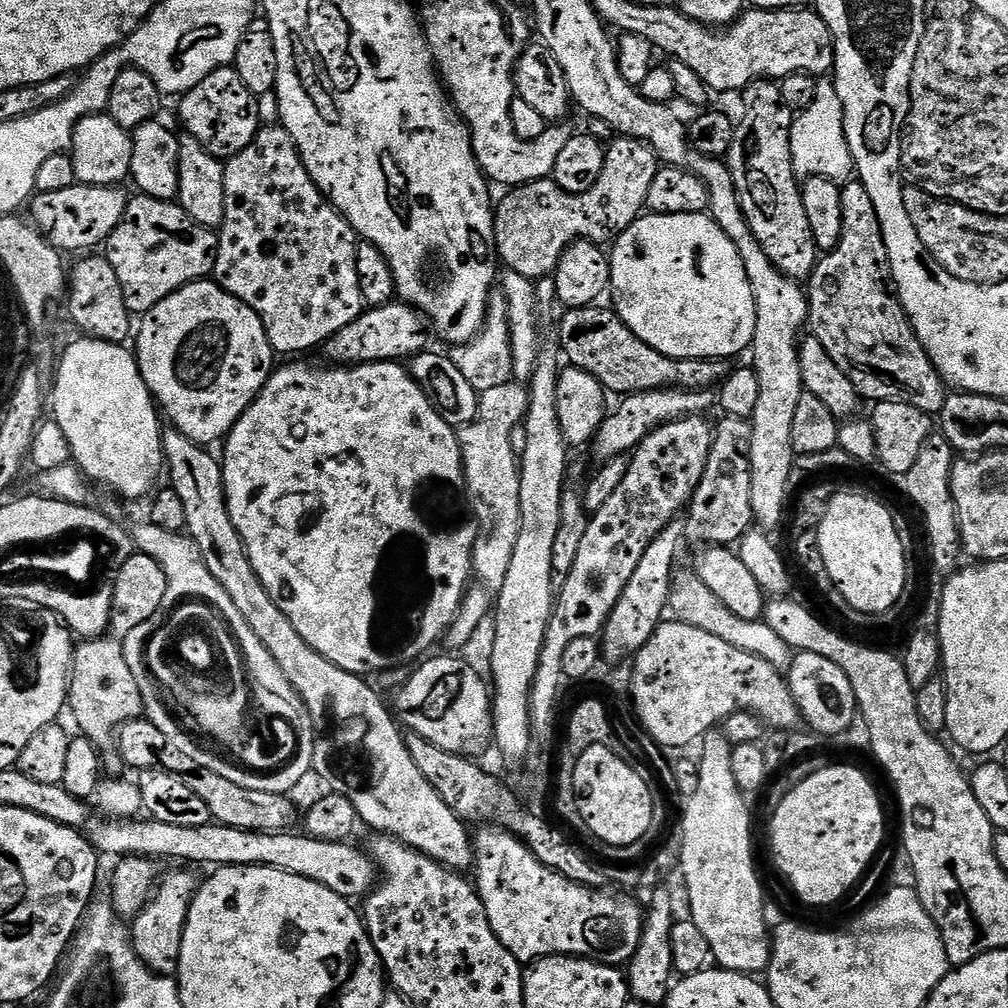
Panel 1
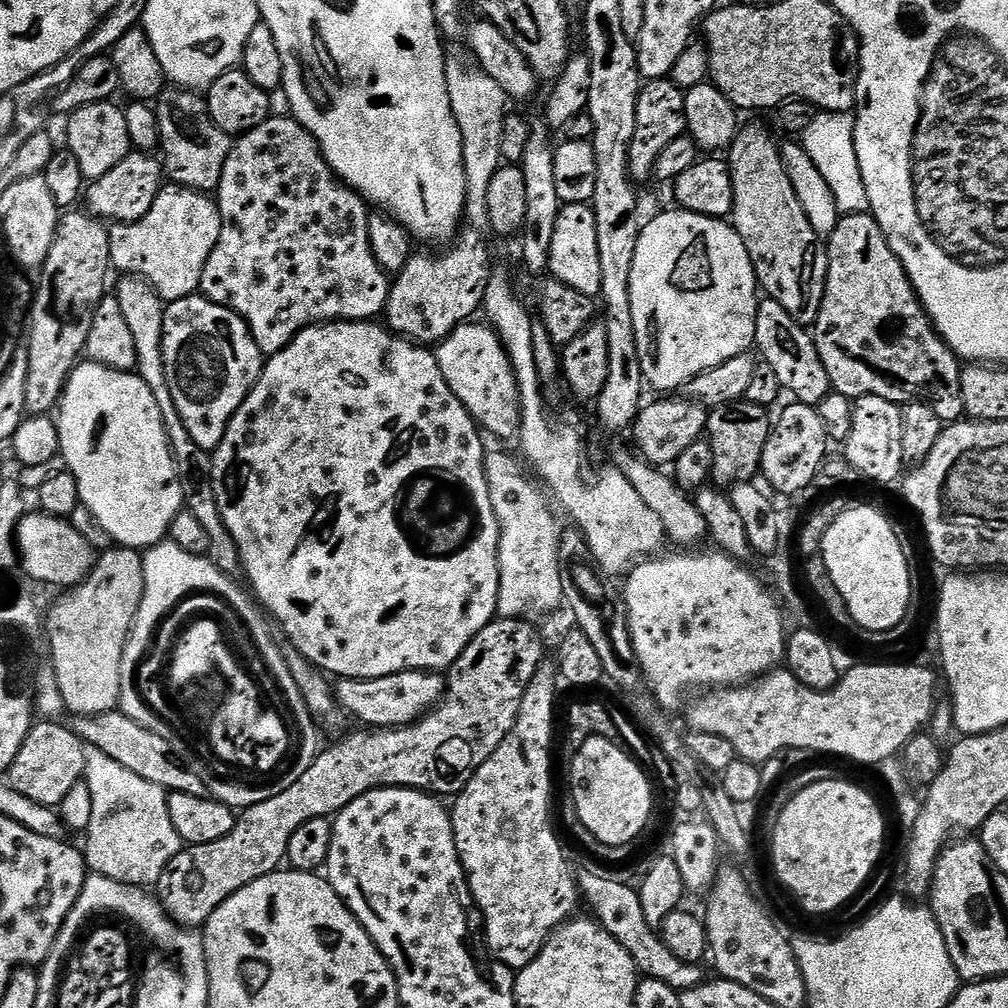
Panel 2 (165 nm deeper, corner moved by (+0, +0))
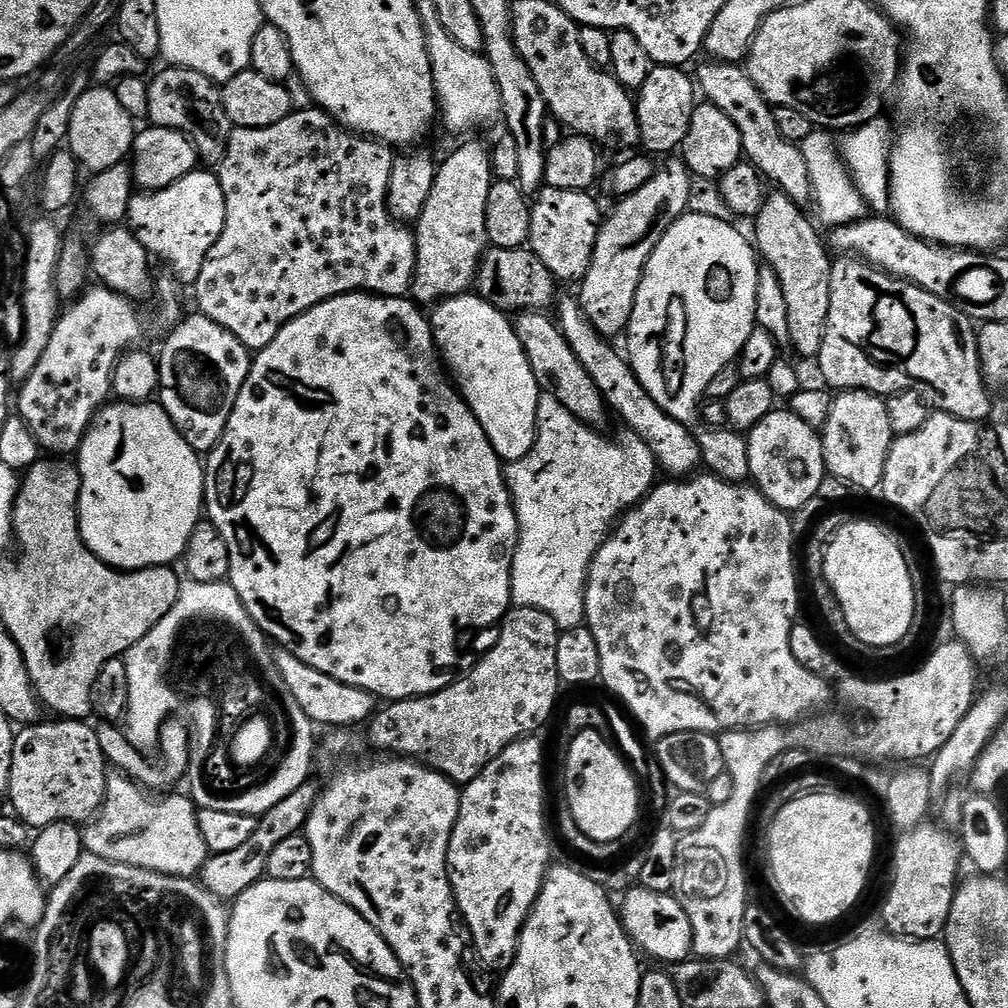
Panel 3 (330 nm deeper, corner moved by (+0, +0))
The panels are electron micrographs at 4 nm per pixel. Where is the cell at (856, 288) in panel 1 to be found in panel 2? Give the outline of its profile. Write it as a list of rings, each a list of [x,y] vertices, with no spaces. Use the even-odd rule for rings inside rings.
[[[868,212],[841,216],[838,226],[834,226],[834,234],[827,237],[826,247],[828,250],[828,273],[824,283],[824,297],[820,303],[820,313],[814,325],[814,339],[818,354],[822,358],[822,366],[826,366],[826,374],[832,383],[832,391],[853,398],[858,396],[877,396],[878,398],[886,398],[890,402],[901,406],[912,404],[917,400],[923,404],[932,405],[932,409],[939,414],[941,420],[945,422],[955,421],[958,413],[964,407],[960,397],[961,361],[956,353],[950,351],[946,341],[938,335],[936,327],[932,325],[932,320],[924,310],[924,305],[916,299],[916,291],[912,289],[912,283],[906,274],[904,264],[896,257],[894,250],[890,250],[890,242],[886,238],[886,234],[882,234],[882,226],[878,226],[875,216]]]

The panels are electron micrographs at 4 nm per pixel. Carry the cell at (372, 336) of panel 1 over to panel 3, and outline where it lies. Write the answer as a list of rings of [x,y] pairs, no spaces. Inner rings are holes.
[[[476,138],[469,140],[472,141],[450,153],[437,167],[434,190],[430,190],[426,210],[422,210],[422,218],[414,225],[416,273],[410,296],[421,306],[435,306],[442,300],[465,295],[475,285],[480,262],[490,247],[486,206],[494,181],[492,153]]]

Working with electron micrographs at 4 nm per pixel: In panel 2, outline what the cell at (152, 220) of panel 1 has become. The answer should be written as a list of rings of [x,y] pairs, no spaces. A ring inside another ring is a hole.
[[[165,183],[150,214],[138,222],[113,223],[108,230],[112,268],[126,276],[140,276],[165,302],[195,296],[200,292],[202,270],[218,242],[220,210],[211,195]]]

